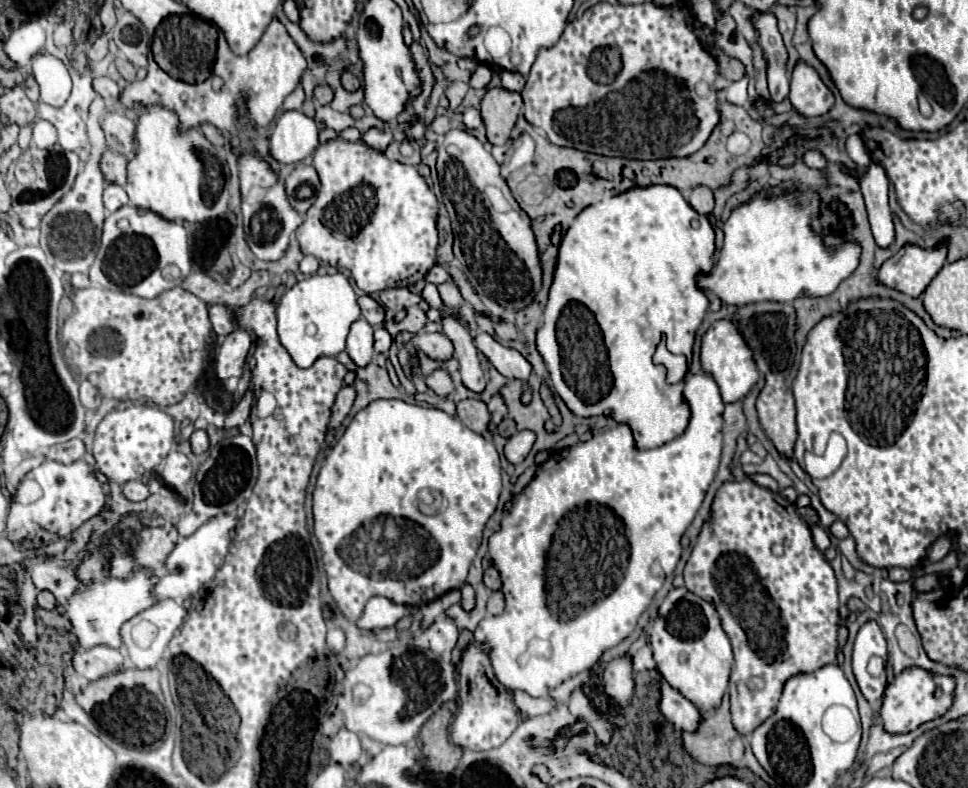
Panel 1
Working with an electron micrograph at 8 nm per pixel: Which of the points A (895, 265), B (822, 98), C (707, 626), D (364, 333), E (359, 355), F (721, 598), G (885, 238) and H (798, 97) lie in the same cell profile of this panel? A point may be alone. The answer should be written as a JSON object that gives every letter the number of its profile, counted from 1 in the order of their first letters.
{"A":1,"B":2,"C":3,"D":4,"E":4,"F":5,"G":6,"H":2}

